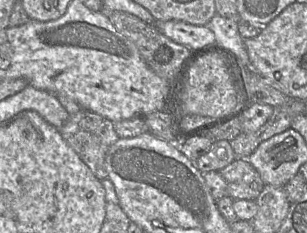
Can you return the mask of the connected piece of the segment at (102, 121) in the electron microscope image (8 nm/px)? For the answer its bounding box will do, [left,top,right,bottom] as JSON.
[58,109,120,181]

